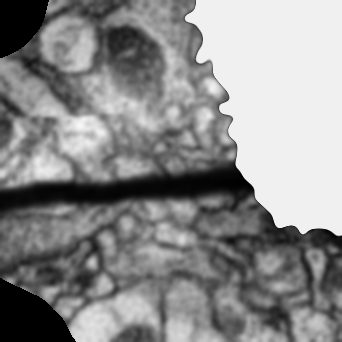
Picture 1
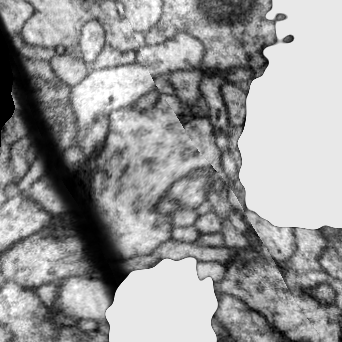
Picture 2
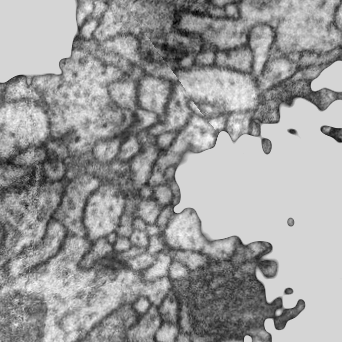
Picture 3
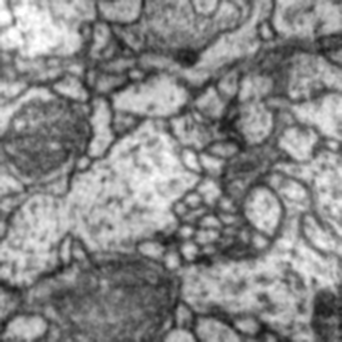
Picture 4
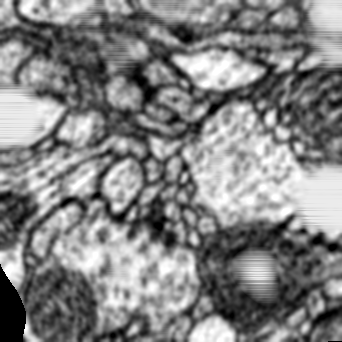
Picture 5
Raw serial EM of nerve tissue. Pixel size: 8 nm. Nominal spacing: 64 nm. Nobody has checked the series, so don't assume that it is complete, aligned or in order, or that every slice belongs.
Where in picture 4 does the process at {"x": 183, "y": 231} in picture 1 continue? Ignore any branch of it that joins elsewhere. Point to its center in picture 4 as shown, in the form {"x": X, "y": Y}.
{"x": 153, "y": 250}

